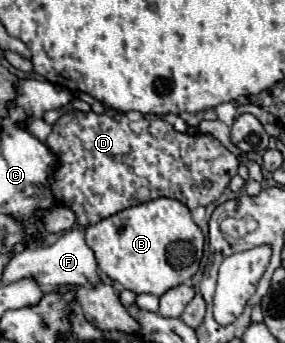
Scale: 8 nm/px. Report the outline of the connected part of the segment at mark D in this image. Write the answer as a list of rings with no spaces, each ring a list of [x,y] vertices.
[[[106,108],[104,114],[94,112],[68,112],[56,124],[50,136],[46,138],[46,146],[58,156],[58,168],[52,180],[52,192],[62,206],[68,206],[76,212],[78,224],[90,226],[108,218],[124,208],[166,196],[180,200],[190,210],[196,206],[208,206],[216,202],[226,190],[232,176],[238,172],[238,156],[224,148],[210,134],[180,134],[162,118],[152,118],[146,126],[146,118],[132,122],[126,114]]]

